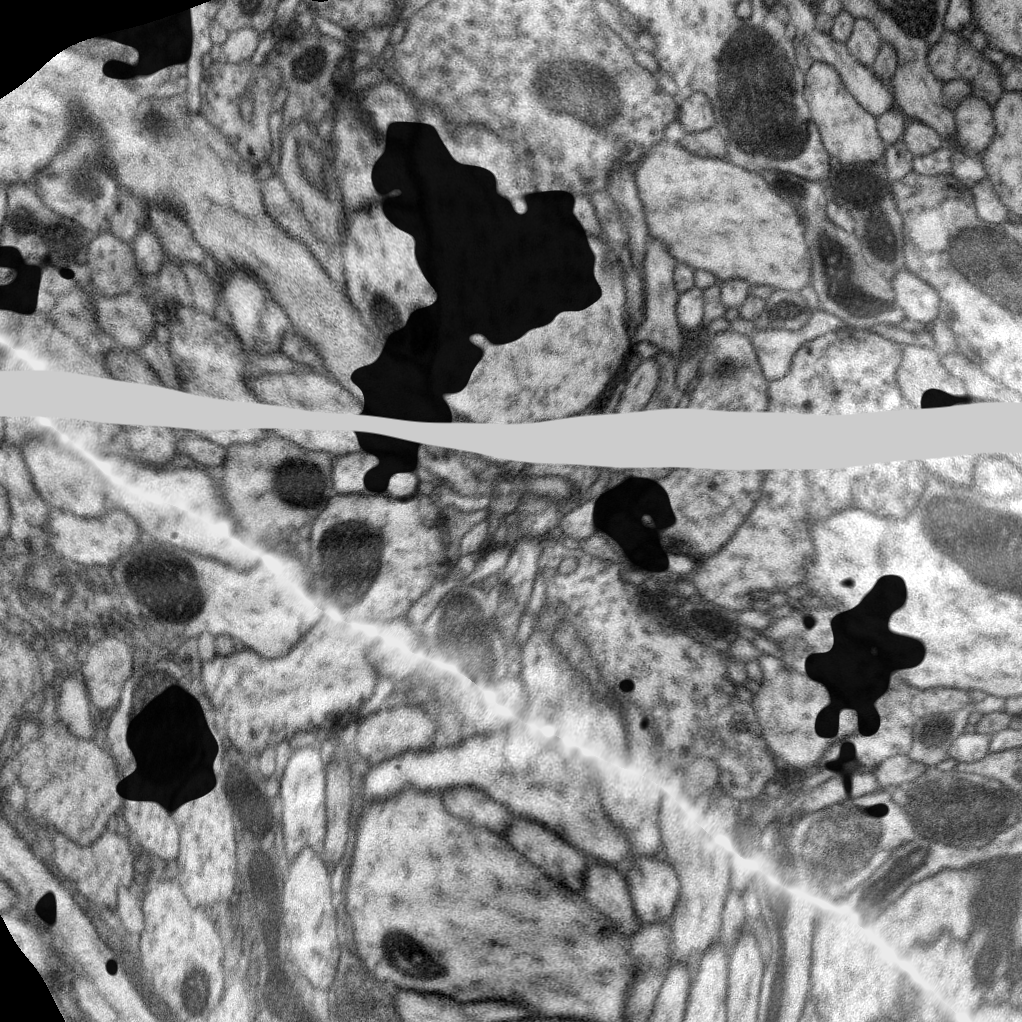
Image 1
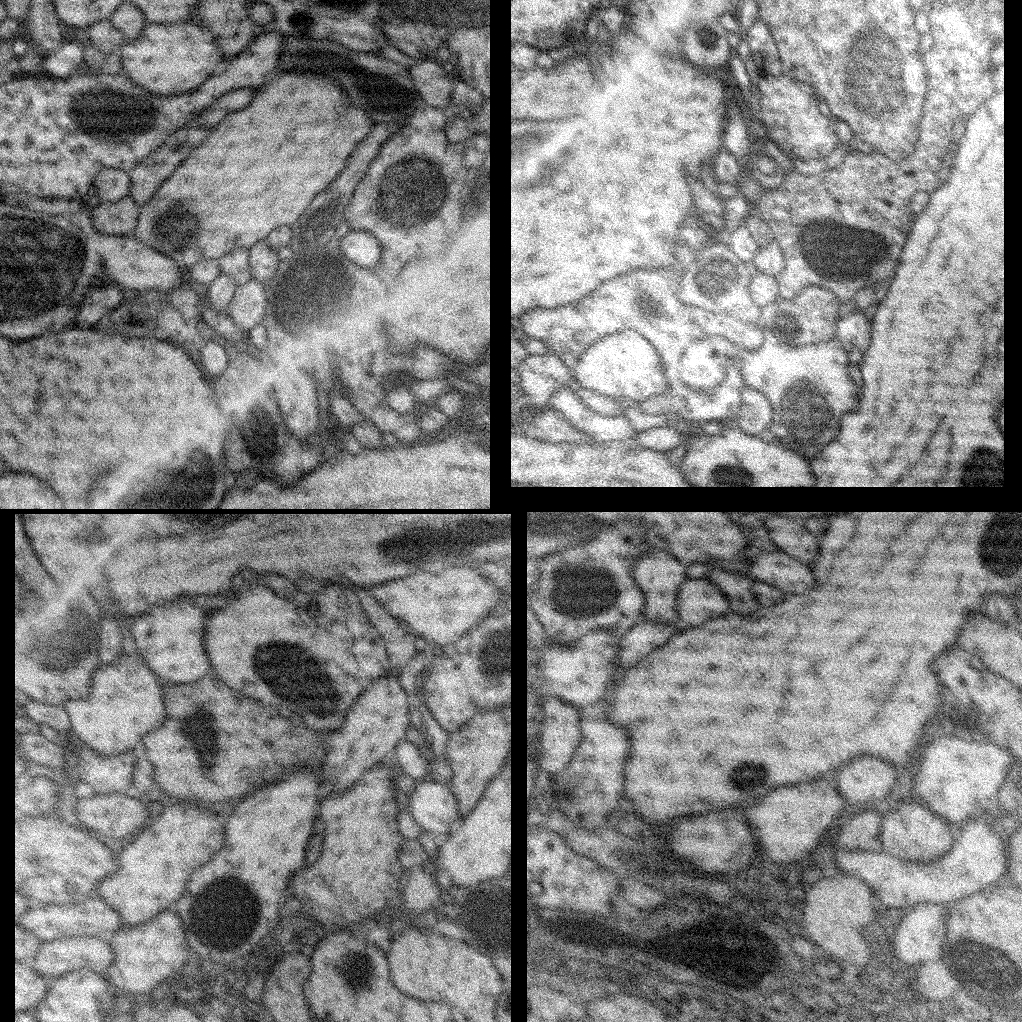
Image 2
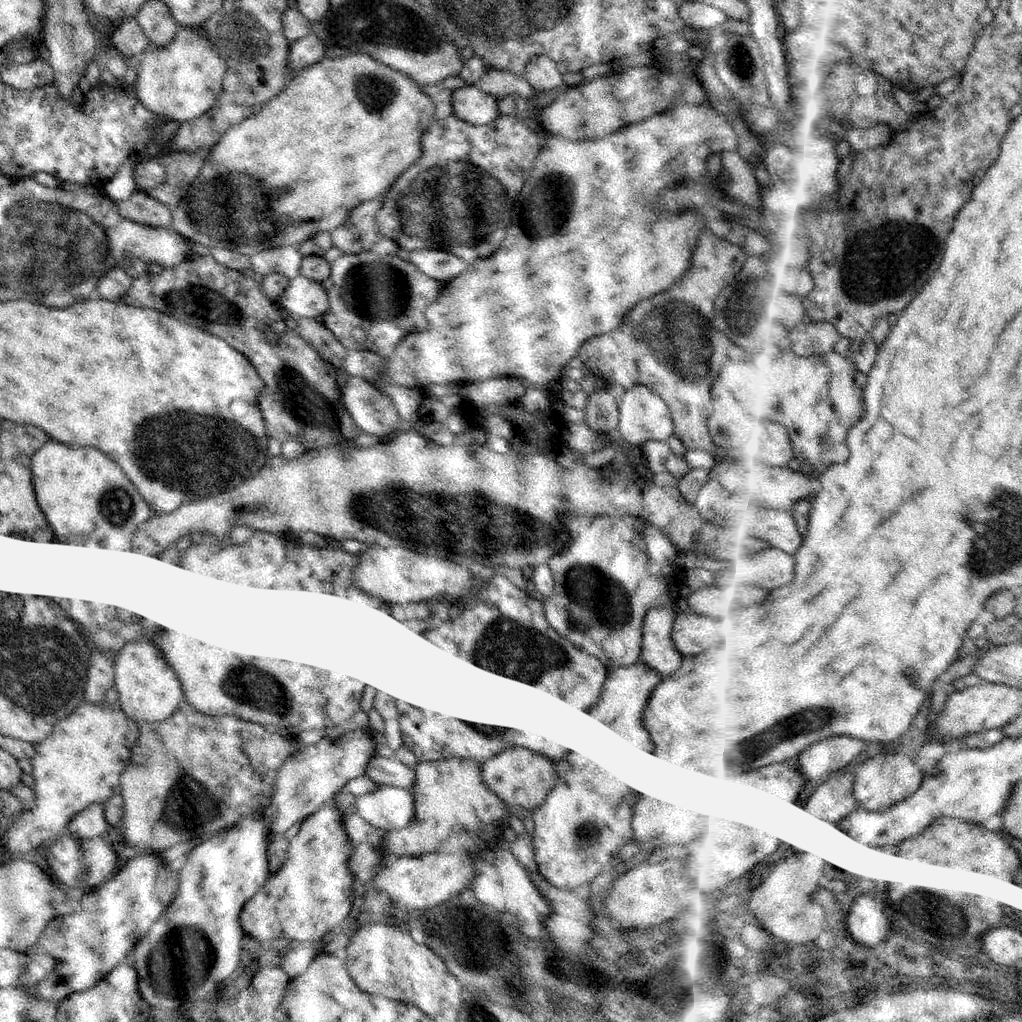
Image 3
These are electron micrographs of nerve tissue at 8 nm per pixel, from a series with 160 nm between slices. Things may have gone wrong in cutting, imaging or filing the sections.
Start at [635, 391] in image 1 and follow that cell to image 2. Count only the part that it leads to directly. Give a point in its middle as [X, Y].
[297, 398]

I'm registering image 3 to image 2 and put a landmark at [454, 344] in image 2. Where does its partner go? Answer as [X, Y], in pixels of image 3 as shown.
[528, 356]

